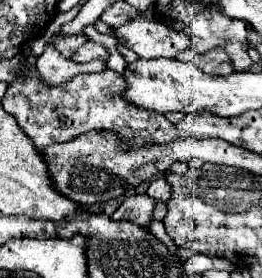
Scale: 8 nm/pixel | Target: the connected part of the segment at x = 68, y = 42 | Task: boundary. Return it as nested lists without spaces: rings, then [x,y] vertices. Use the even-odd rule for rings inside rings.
[[[81,34],[81,36],[65,36],[65,38],[57,40],[55,46],[57,46],[57,50],[59,50],[65,58],[71,60],[71,56],[73,56],[83,44],[87,44],[87,42],[89,42],[89,38],[87,38],[85,34]]]

